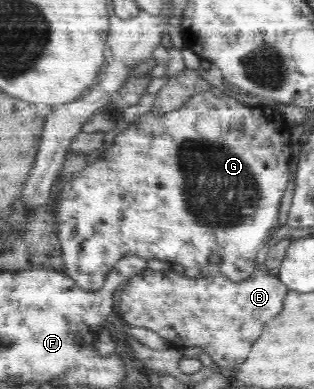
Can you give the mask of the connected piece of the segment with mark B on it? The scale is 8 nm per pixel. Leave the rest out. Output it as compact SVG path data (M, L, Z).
M259 265L242 282L227 280L223 272L216 272L210 276L187 277L181 269L173 266L162 272L147 268L124 284L124 289L119 295L119 313L127 325L145 327L158 333L167 341L166 345L169 348L179 350L185 347L200 347L211 356L213 366L217 370L235 370L247 359L251 346L258 340L265 324L282 310L288 291L276 272L269 273L266 267Z

